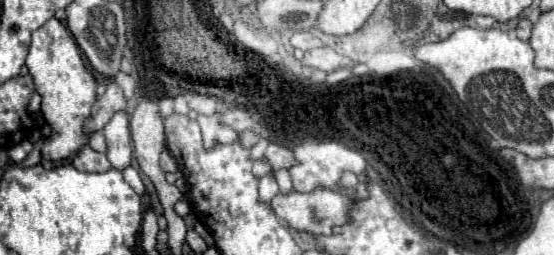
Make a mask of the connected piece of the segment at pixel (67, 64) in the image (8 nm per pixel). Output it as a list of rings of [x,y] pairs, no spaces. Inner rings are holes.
[[[55,17],[43,23],[43,27],[33,31],[29,55],[27,55],[29,73],[35,79],[35,89],[43,97],[41,113],[51,125],[51,137],[43,143],[41,155],[49,161],[61,161],[69,155],[75,155],[83,145],[89,143],[89,135],[83,133],[83,121],[87,119],[95,103],[95,75],[85,65],[79,47],[67,27]]]

